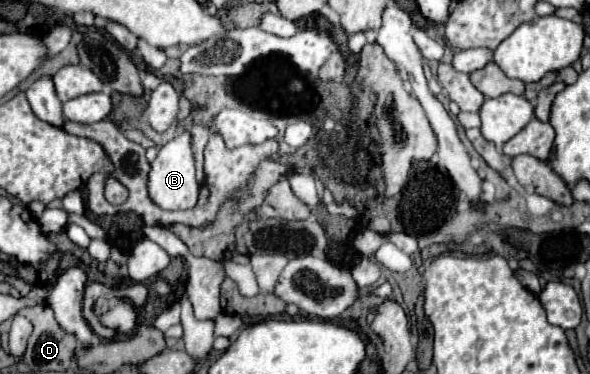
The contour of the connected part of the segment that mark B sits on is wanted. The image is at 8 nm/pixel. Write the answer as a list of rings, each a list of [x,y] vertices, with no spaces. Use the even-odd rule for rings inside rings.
[[[182,132],[158,150],[158,156],[152,162],[152,170],[150,170],[150,178],[148,178],[148,192],[150,192],[150,198],[164,210],[188,210],[188,208],[196,206],[198,188],[200,186],[196,182],[192,134]]]

